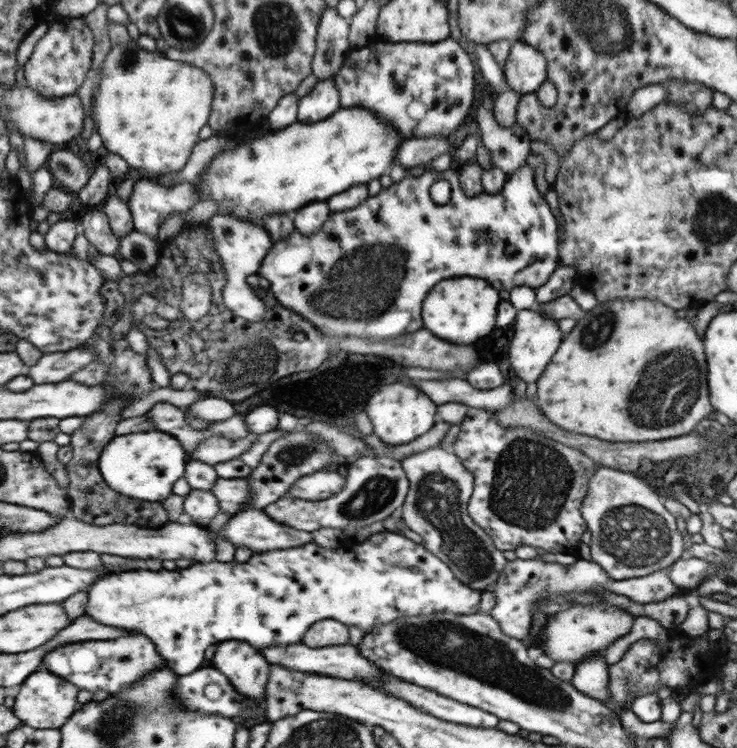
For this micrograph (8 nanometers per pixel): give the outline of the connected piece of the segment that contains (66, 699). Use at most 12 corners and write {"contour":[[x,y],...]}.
{"contour":[[44,668],[32,674],[14,710],[26,726],[61,729],[80,688]]}

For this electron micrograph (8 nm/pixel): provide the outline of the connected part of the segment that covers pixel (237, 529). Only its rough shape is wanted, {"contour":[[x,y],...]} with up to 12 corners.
{"contour":[[265,510],[231,518],[222,535],[254,553],[314,543],[311,532],[280,524]]}

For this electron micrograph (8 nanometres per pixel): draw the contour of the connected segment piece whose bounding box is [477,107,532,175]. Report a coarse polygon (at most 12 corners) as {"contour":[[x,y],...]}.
{"contour":[[478,107],[481,144],[493,164],[514,174],[526,165],[531,138],[522,126],[500,127]]}

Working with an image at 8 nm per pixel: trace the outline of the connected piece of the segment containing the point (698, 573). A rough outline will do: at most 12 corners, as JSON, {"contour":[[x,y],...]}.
{"contour":[[692,556],[673,562],[668,576],[674,586],[695,589],[710,562]]}

